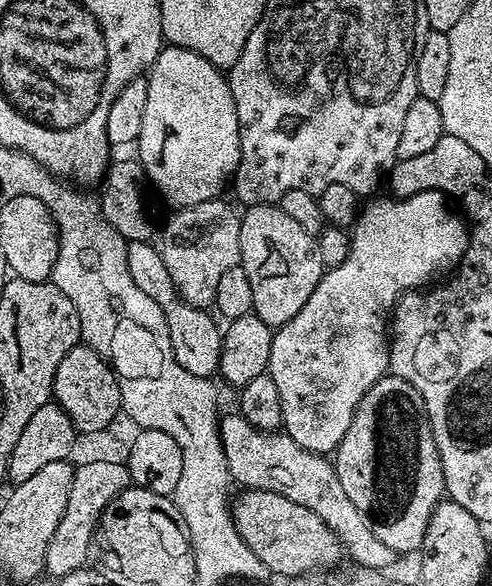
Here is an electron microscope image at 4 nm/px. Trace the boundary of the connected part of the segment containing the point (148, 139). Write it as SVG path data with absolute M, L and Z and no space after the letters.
M167 45L151 64L146 81L149 98L145 105L145 117L141 120L137 158L143 164L150 186L155 186L163 194L164 201L172 203L175 209L186 209L220 198L224 194L223 186L232 182L241 157L237 109L233 105L227 75L196 51Z

